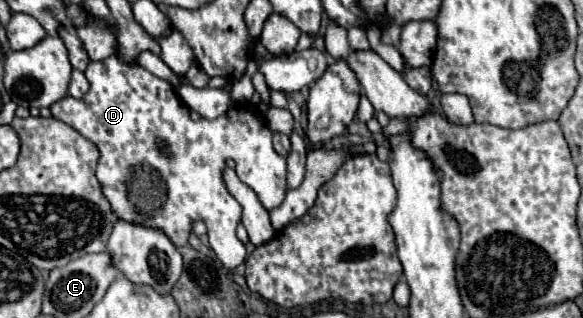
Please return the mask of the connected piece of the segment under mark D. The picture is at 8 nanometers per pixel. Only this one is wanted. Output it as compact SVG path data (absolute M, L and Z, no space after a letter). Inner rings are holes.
M118 53L110 55L108 59L102 59L102 61L90 63L88 69L86 69L84 73L86 73L86 79L90 81L90 89L88 89L88 93L86 93L82 99L64 97L64 99L56 101L56 103L50 107L50 111L52 111L52 117L56 117L56 119L68 123L72 129L76 129L80 135L84 135L86 139L90 139L90 141L100 149L100 161L98 161L98 175L96 175L96 177L98 177L98 181L100 181L100 185L102 185L102 191L104 191L106 199L108 199L110 205L112 205L112 211L114 211L120 219L124 219L124 221L132 221L132 223L142 223L142 225L148 225L148 227L164 229L164 233L170 237L170 241L172 241L176 247L186 245L188 235L190 235L190 229L192 229L192 223L194 223L196 219L200 219L200 221L206 223L210 247L212 247L212 250L215 252L218 259L222 261L222 265L228 267L228 269L236 269L236 267L240 267L240 265L244 263L244 259L246 259L246 245L236 237L236 225L238 225L238 219L240 219L240 207L238 207L238 201L228 193L228 189L226 189L226 185L224 185L224 181L222 181L222 169L224 169L224 163L226 163L226 159L230 159L230 157L234 157L234 161L240 161L240 159L242 159L242 161L250 163L246 157L252 157L252 153L248 153L250 149L246 149L246 147L258 147L258 145L260 145L260 147L262 147L262 157L258 157L258 159L282 159L282 161L278 161L278 167L284 165L284 157L280 157L280 155L274 151L274 147L272 147L272 131L268 129L268 125L266 125L264 117L260 115L258 107L256 107L254 103L250 103L250 101L234 103L234 107L230 107L222 117L192 121L192 119L190 119L190 109L180 101L178 93L174 93L174 87L172 87L166 79L154 77L150 71L142 69L138 63L126 63L126 61L122 61L122 57L120 57ZM158 137L164 139L164 141L168 143L168 151L172 153L170 157L168 157L168 155L162 155L162 153L158 151L158 147L154 145L154 139L158 139Z

